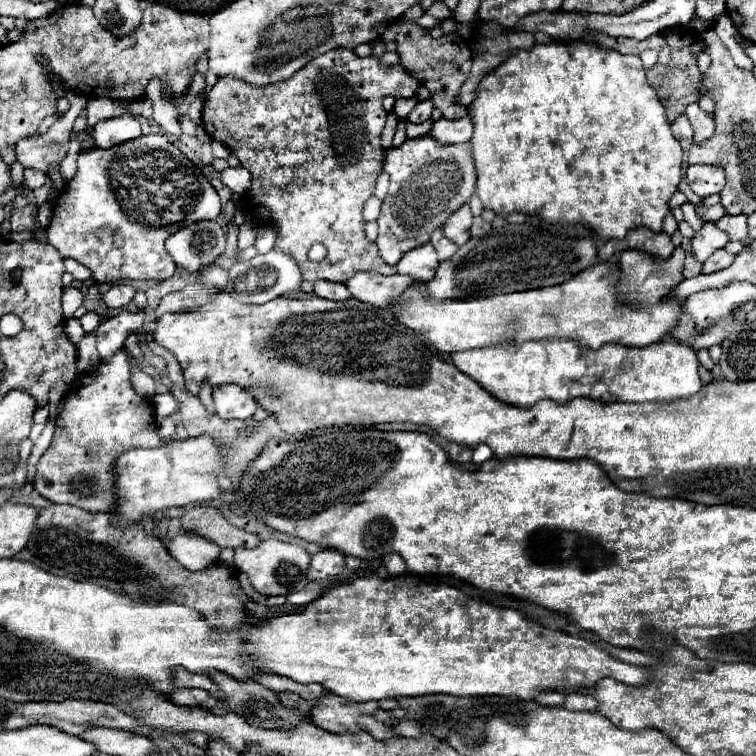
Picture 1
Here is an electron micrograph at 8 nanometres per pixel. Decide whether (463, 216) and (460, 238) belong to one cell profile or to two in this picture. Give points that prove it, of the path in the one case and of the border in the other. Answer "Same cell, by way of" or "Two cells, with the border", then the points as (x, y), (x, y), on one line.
Same cell, by way of (459, 235)

